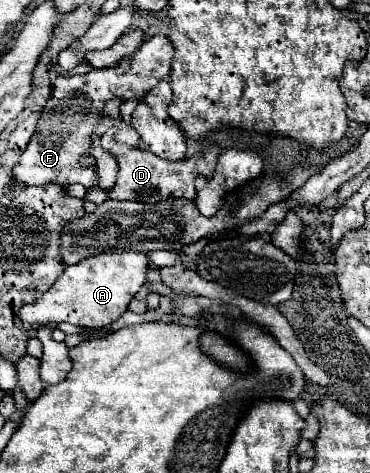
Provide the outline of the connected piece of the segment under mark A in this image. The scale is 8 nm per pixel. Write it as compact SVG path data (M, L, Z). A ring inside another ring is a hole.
M126 251L126 253L100 253L88 259L82 259L76 265L68 265L64 273L58 277L58 281L38 299L36 303L26 304L20 309L18 316L23 322L31 325L49 326L52 323L74 323L86 329L102 329L114 323L122 317L122 313L128 309L128 303L138 293L138 289L146 281L148 271L148 253L142 251Z

